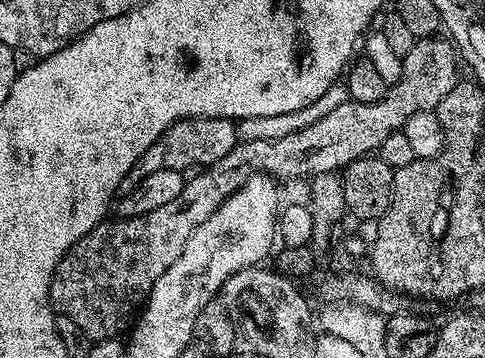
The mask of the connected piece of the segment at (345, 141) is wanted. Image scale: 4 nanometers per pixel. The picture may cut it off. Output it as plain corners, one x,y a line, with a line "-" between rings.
449,38
415,39
410,52
402,56
400,81
389,84
385,97
380,101
375,103
344,102
336,106
336,109
327,116
320,117
314,124
308,125
302,131
280,137
279,140
246,143
240,141
220,161
191,174
194,176
186,179
180,197
176,197
168,205
163,205
160,209
152,209
152,213
147,215
137,215
131,219
118,217
115,218
115,223
110,223
111,221
98,223
83,239
76,241
72,249
68,249
68,253
54,271
50,282
50,306
57,314
72,317
72,321
76,321
76,325
80,325
82,332
92,341
119,338
123,334
121,331
125,332
135,322
136,312
140,305
145,304
150,291
159,277
166,272
168,265
172,265
172,261
180,257
185,243
196,227
203,225
204,221
207,221
214,211
220,209
220,205
224,204
234,191
244,186
246,179
252,173
258,172
269,175
275,181
282,181
282,179
306,178
309,180
311,177
326,177
331,173
341,172
342,168
352,161
377,152
384,137
388,137
394,131
403,130
408,117
412,117
412,113
434,111
440,105
440,101
444,101
444,97
448,97
448,93
452,93
452,89
460,82
458,63
460,67
456,48

